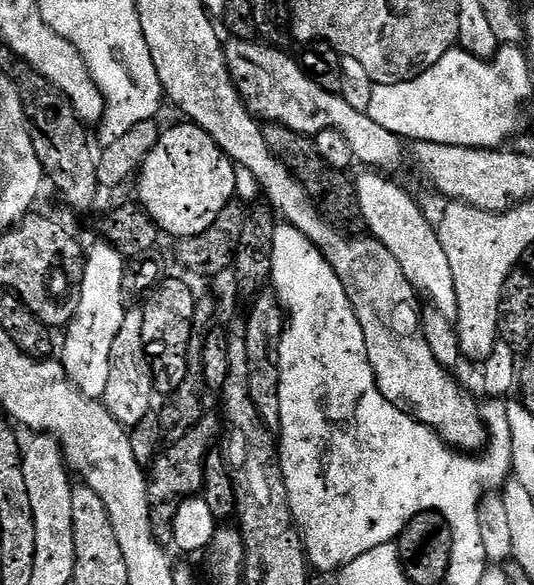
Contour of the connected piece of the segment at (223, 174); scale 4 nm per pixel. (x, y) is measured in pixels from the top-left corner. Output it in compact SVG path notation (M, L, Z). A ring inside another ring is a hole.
M182 120L179 126L170 126L158 135L156 148L148 152L148 160L144 160L142 169L136 175L138 182L137 201L152 216L159 231L163 235L171 234L174 240L181 240L196 236L211 228L220 212L226 205L236 198L235 163L226 155L208 132L201 130L189 120Z

